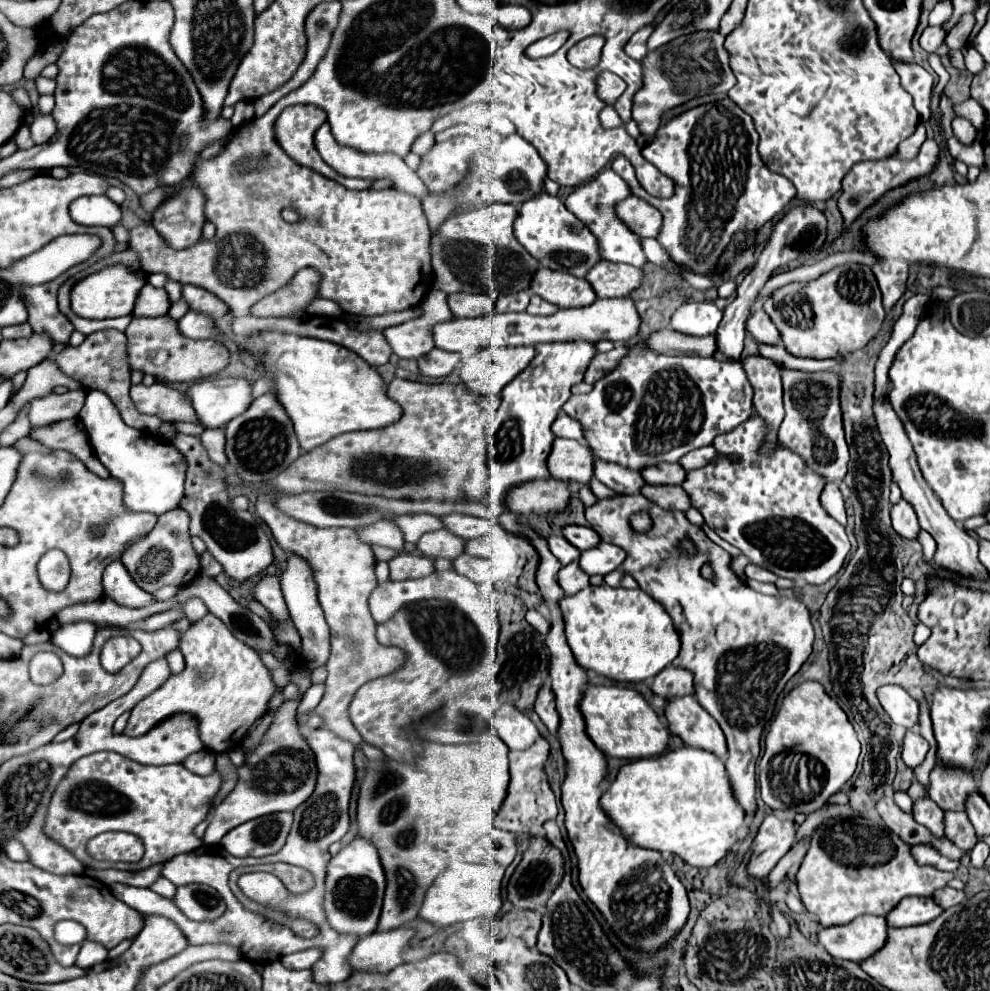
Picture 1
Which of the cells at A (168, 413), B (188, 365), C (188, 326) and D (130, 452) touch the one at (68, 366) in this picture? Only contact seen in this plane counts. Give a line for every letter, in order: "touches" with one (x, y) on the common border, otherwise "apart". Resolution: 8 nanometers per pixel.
A: touches (141, 411)
B: touches (127, 350)
C: apart
D: touches (120, 412)

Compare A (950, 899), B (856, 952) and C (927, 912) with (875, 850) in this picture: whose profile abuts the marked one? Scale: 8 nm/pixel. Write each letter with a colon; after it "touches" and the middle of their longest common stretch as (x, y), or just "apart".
A: touches (939, 889)
B: touches (853, 919)
C: touches (907, 897)

